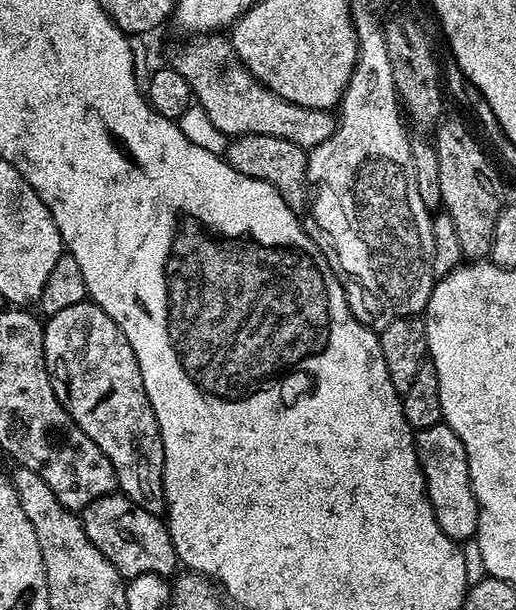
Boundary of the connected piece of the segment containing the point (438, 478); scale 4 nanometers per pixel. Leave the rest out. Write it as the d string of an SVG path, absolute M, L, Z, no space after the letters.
M446 424L418 431L415 451L427 481L431 507L443 531L460 544L466 543L466 538L474 539L479 528L479 505L471 487L465 444L461 444L457 432L453 432L453 428Z

